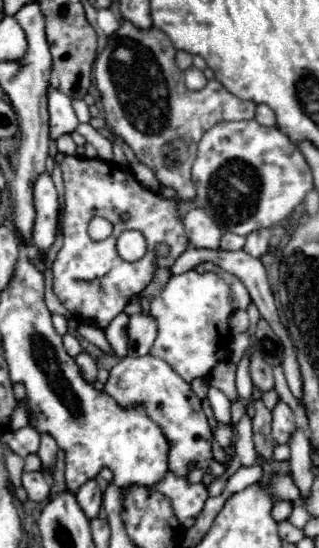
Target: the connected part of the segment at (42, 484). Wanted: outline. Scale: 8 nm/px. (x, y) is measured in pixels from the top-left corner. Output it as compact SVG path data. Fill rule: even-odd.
M36 471L36 473L22 473L22 487L26 489L30 501L44 503L50 497L50 483L40 471Z

